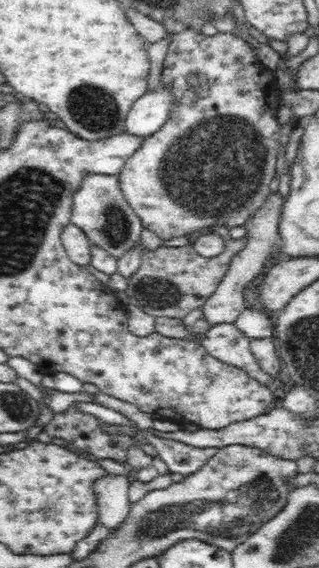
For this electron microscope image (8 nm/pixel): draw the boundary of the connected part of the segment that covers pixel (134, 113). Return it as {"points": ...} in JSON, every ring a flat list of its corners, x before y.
{"points":[[159,83,153,92,147,92,132,105,125,119,126,133,147,138,158,132,173,106,172,90]]}

